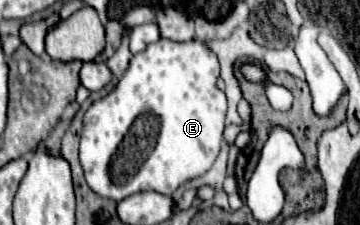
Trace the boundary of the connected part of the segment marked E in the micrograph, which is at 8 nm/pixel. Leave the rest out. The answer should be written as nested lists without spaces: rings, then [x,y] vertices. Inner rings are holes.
[[[161,38],[143,52],[135,54],[119,86],[105,98],[93,102],[85,112],[79,158],[89,188],[99,196],[121,202],[123,198],[143,190],[173,194],[187,180],[203,176],[219,154],[225,128],[227,100],[215,84],[217,78],[217,56],[207,48],[205,42],[197,38],[191,42],[173,42]]]

